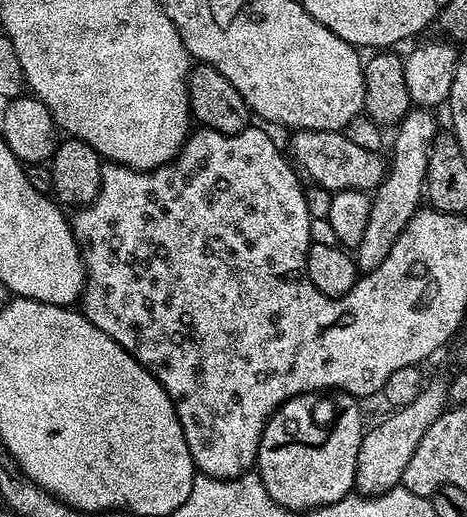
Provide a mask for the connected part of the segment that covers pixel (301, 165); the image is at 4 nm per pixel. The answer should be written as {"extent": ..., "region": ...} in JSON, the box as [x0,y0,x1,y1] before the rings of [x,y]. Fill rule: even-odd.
{"extent":[290,130,385,192],"region":[[[296,130],[291,139],[290,158],[294,166],[298,168],[304,176],[311,178],[310,182],[316,187],[323,187],[326,191],[365,191],[374,192],[385,174],[385,159],[380,152],[361,149],[354,141],[349,141],[349,137],[343,131],[301,131]]]}

